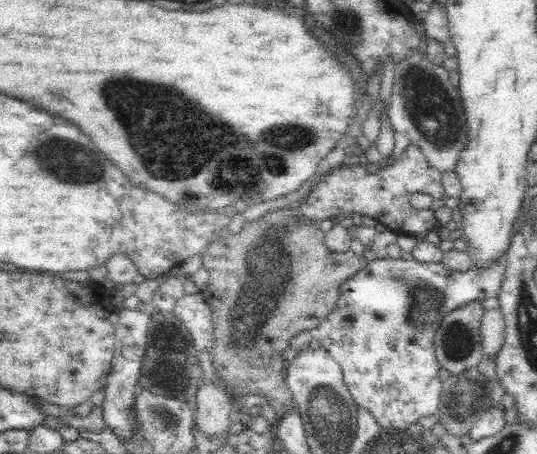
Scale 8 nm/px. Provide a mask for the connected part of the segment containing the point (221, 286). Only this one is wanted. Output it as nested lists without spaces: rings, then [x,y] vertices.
[[[280,209],[250,223],[242,231],[228,233],[228,237],[210,244],[202,254],[203,268],[210,273],[207,289],[202,293],[211,309],[212,367],[216,375],[205,379],[221,389],[230,405],[238,407],[248,395],[266,399],[278,416],[288,408],[292,392],[285,382],[284,351],[290,348],[290,339],[302,331],[315,332],[320,322],[336,309],[343,284],[368,265],[363,256],[352,251],[332,253],[324,244],[324,233],[319,225],[302,226],[297,223],[294,209]]]

